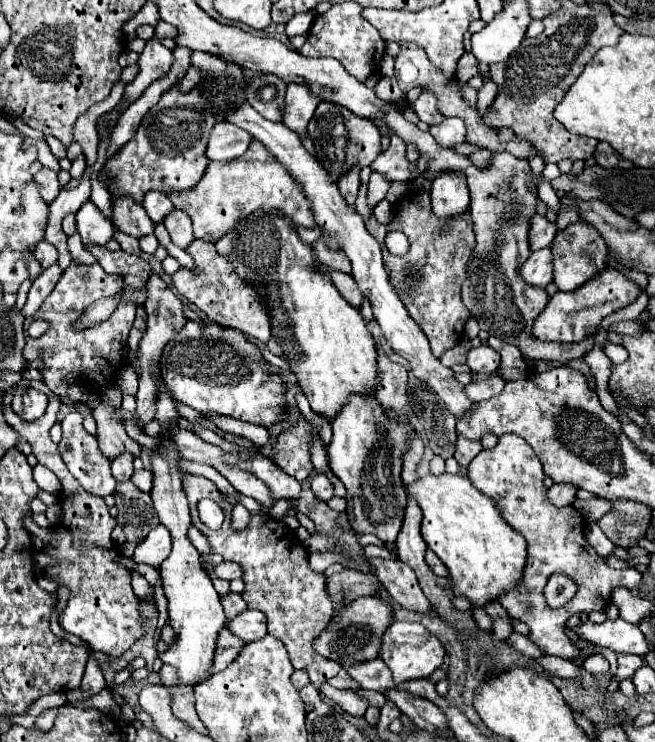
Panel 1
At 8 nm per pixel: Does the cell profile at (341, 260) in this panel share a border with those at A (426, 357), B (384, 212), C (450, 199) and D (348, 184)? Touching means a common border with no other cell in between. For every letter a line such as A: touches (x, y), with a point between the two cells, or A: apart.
A: touches (348, 259)
B: apart
C: apart
D: apart

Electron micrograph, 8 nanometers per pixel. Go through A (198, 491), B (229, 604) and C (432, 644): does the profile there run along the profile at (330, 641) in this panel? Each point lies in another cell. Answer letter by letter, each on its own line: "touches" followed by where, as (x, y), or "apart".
A: touches (319, 652)
B: apart
C: touches (383, 635)

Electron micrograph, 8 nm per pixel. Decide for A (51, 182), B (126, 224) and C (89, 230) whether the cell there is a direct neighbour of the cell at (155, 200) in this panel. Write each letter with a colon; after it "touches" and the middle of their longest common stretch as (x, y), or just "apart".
A: apart
B: touches (147, 214)
C: apart

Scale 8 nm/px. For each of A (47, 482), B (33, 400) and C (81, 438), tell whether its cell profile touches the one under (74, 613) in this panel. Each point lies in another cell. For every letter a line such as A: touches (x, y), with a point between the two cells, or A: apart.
A: touches (53, 474)
B: touches (39, 417)
C: touches (73, 476)

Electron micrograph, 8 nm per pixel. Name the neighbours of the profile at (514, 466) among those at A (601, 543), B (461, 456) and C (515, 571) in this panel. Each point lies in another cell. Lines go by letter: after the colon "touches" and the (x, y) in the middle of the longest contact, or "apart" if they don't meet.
A: touches (590, 544)
B: touches (473, 459)
C: touches (507, 524)

